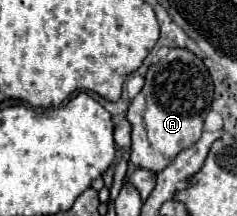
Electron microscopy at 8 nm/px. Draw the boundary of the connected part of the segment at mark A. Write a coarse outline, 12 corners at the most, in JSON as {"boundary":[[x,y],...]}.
{"boundary":[[171,48],[129,104],[131,162],[161,172],[201,138],[213,82]]}

